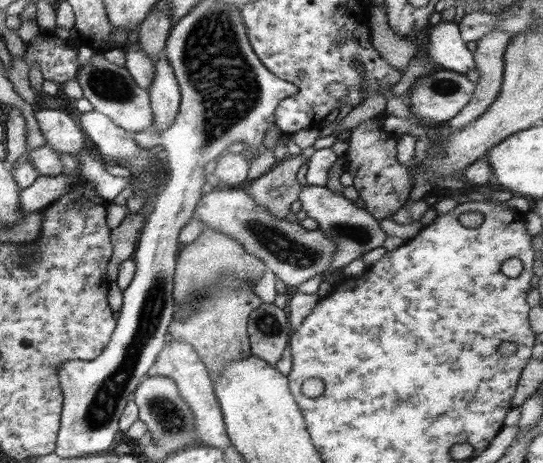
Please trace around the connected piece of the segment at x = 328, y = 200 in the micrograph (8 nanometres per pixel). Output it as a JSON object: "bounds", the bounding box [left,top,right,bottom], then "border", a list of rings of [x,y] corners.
{"bounds":[296,186,387,275],"border":[[[303,186],[296,199],[299,200],[300,209],[318,223],[317,230],[322,231],[324,236],[336,245],[336,252],[324,275],[344,267],[351,260],[361,257],[371,249],[381,247],[387,237],[379,228],[379,220],[373,219],[363,208],[357,208],[342,194],[333,193],[325,186]]]}

